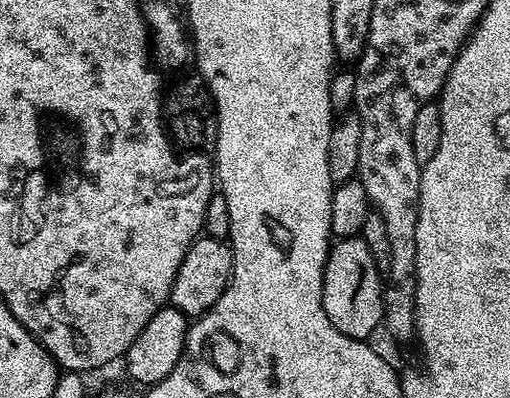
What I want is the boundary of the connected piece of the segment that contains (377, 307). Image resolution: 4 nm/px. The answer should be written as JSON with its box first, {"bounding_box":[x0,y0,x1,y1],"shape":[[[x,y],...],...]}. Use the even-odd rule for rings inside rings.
{"bounding_box":[324,237,383,340],"shape":[[[360,237],[338,239],[333,244],[324,265],[324,313],[328,313],[328,321],[340,333],[353,339],[369,340],[374,330],[379,330],[382,323],[382,289],[383,272],[378,270],[372,257],[372,249]]]}

